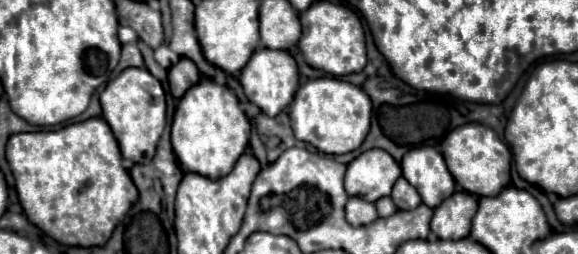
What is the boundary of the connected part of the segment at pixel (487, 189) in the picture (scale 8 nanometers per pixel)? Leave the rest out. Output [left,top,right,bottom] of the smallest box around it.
[440,123,510,197]

